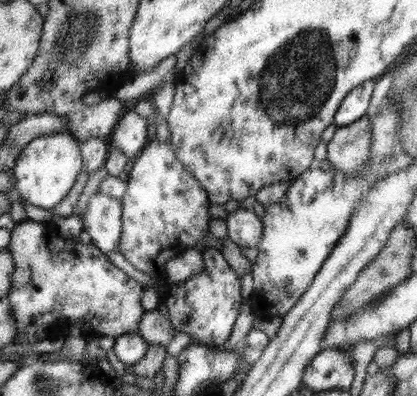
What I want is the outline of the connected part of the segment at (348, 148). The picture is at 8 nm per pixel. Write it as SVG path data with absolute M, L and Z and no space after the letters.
M368 116L361 117L353 124L337 127L334 137L327 143L327 160L331 163L332 168L340 170L342 174L354 174L354 176L362 174L372 156L370 151L372 137L373 127Z

